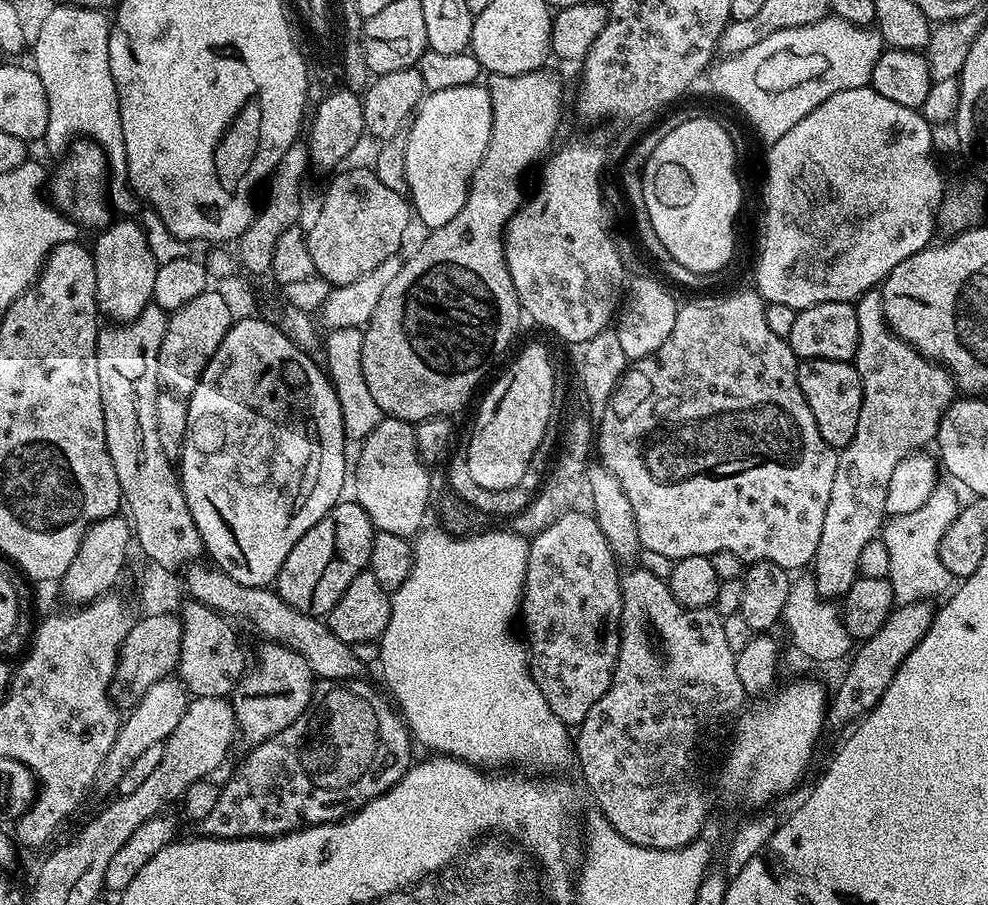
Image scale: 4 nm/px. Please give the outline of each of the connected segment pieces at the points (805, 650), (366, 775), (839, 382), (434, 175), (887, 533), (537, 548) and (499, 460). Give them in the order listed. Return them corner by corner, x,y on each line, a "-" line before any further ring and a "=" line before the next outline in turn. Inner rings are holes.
811,575
801,580
793,579
783,607
781,621
786,626
795,648
808,659
820,664
830,664
845,658
854,646
852,636
846,630
839,609
833,601
821,597
=
357,678
317,687
308,709
293,724
286,726
286,730
255,745
249,751
252,753
237,766
236,773
222,784
214,810
198,822
199,835
219,840
285,836
288,832
307,828
309,824
333,824
393,788
414,763
414,740
403,715
393,707
389,697
366,681
=
800,360
796,373
802,394
818,422
818,434
831,448
842,449
858,430
858,414
862,414
862,382
855,363
847,360
=
483,83
456,86
454,90
438,90
425,95
410,121
406,142
407,195
410,197
415,219
417,216
425,224
425,229
446,226
446,222
450,222
450,218
454,218
454,214
462,210
474,170
482,162
482,154
486,154
491,129
492,99
=
937,490
930,502
926,502
926,506
921,506
910,514
891,517
885,523
882,539
886,550
890,550
888,579
892,582
897,605
912,604
916,600
931,601
932,596
939,592
949,591
948,583
953,583
954,578
948,573
946,566
942,566
938,548
943,534
959,515
961,507
961,501
956,501
952,496
944,500
943,491
=
588,510
580,511
562,514
562,518
542,530
542,534
531,537
522,597
522,620
524,616
524,632
528,635
528,668
550,710
554,710
556,717
569,726
579,726
586,714
590,714
594,702
610,690
620,649
622,618
622,572
616,569
617,557
612,555
612,548
606,542
606,534
602,534
595,515
=
528,344
485,394
466,451
471,477
486,490
510,490
522,482
530,458
538,450
547,423
554,416
556,377
551,354
540,344

